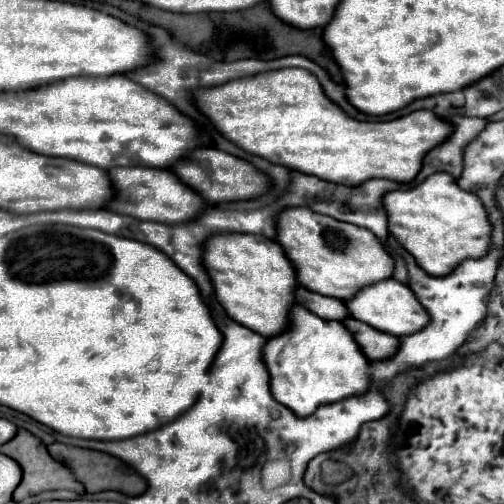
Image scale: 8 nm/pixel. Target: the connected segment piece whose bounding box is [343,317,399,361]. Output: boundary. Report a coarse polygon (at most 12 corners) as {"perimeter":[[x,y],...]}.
{"perimeter":[[353,319],[343,321],[371,361],[397,351],[397,337]]}

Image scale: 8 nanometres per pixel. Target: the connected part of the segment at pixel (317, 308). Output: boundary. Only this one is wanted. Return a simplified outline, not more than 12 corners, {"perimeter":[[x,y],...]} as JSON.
{"perimeter":[[305,287],[295,291],[299,305],[321,319],[343,321],[349,317],[343,301],[311,293]]}

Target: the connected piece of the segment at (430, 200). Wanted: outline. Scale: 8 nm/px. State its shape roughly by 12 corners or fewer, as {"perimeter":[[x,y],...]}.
{"perimeter":[[453,177],[383,195],[389,233],[435,277],[487,253]]}

